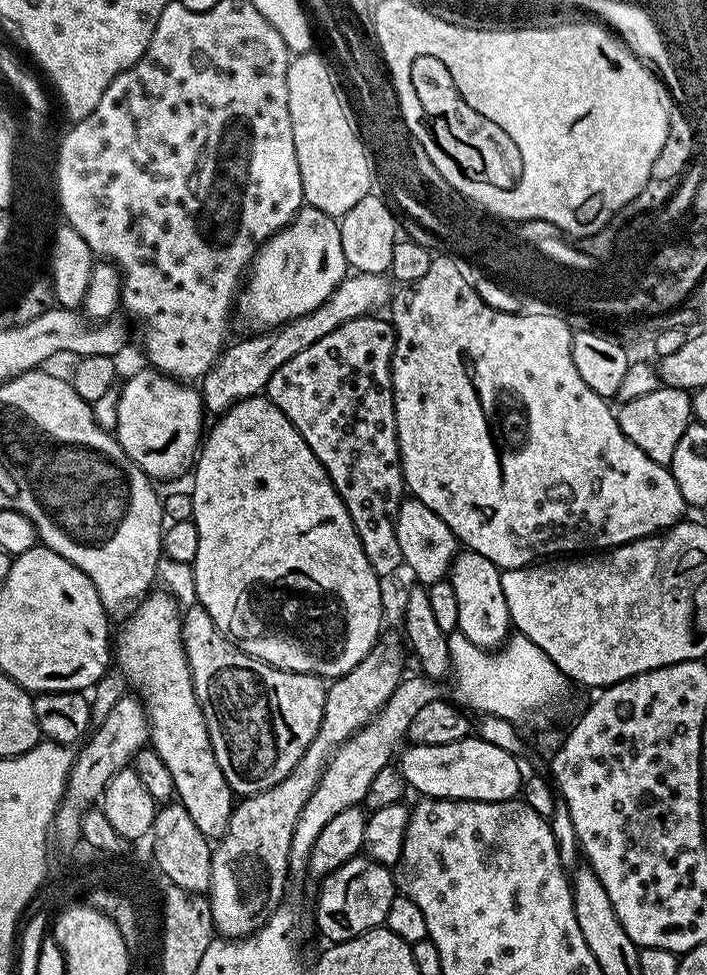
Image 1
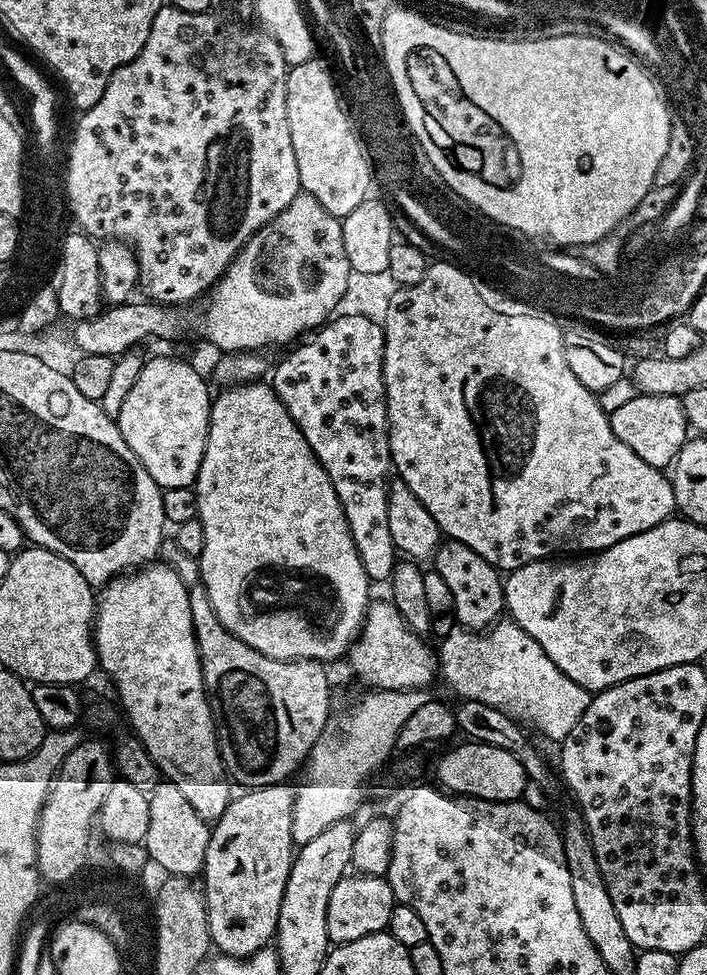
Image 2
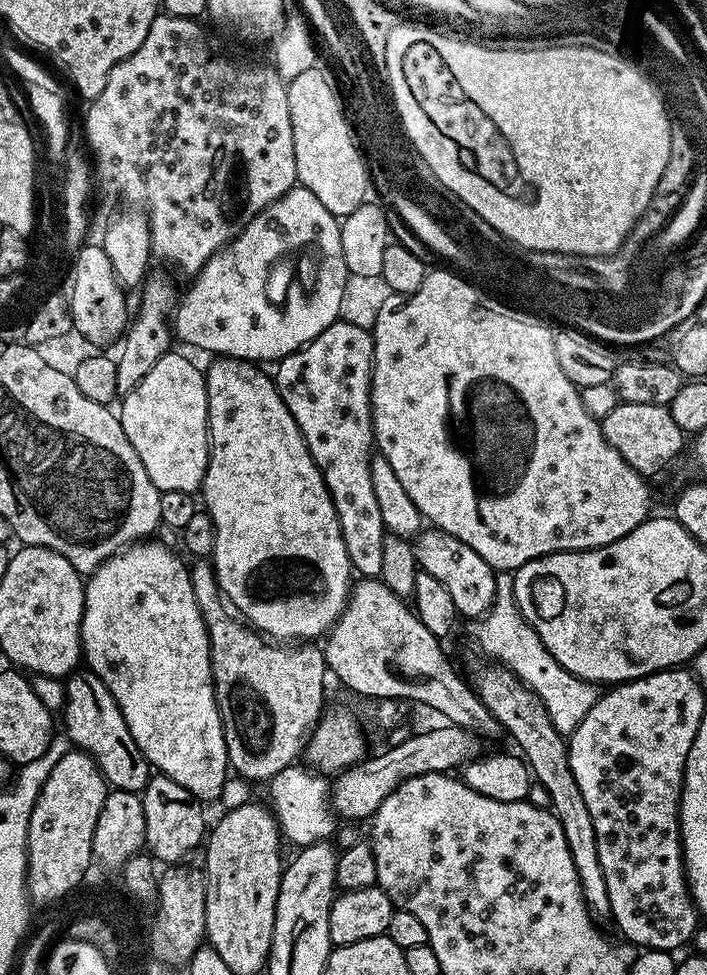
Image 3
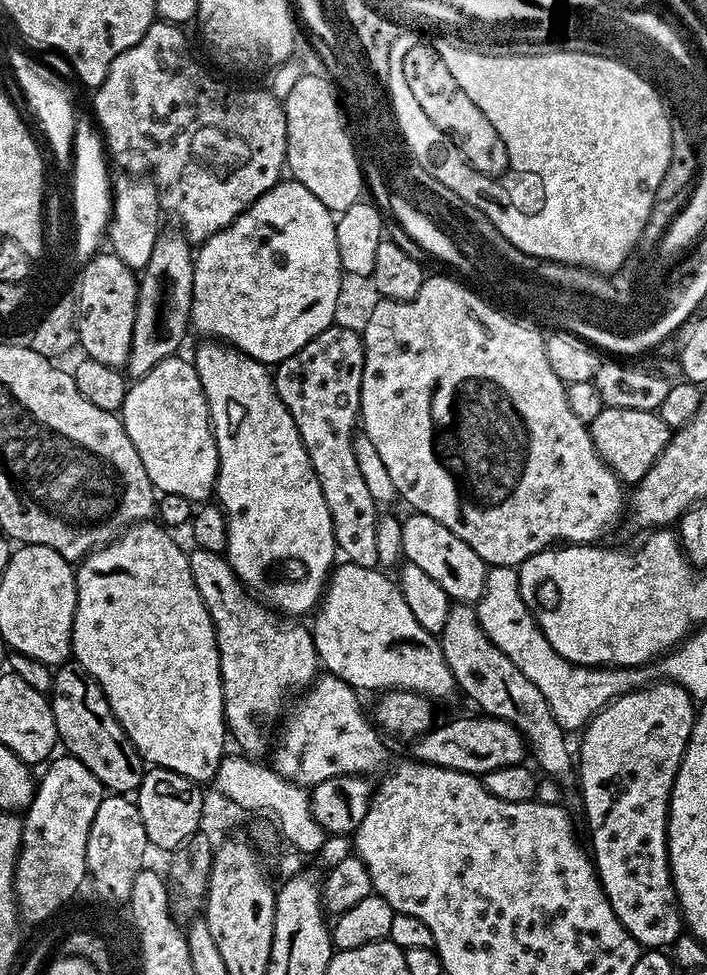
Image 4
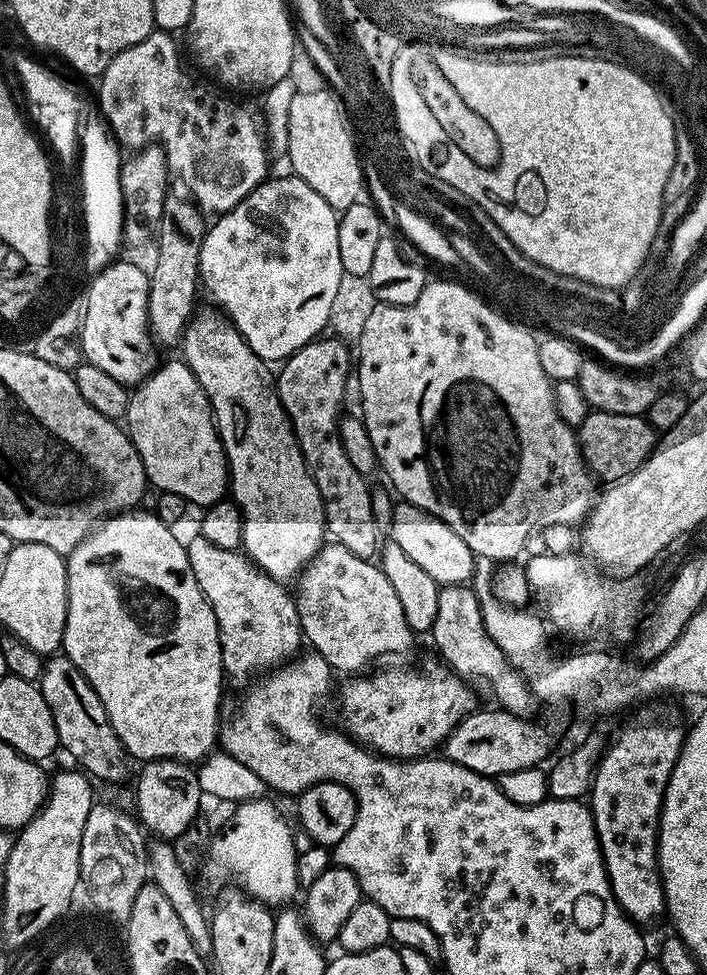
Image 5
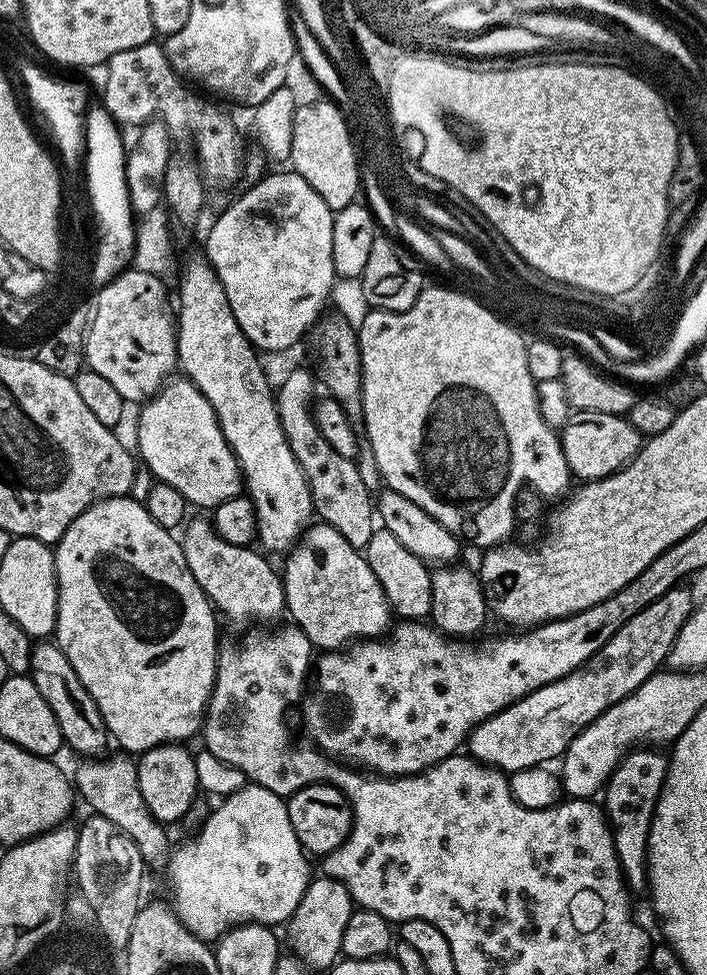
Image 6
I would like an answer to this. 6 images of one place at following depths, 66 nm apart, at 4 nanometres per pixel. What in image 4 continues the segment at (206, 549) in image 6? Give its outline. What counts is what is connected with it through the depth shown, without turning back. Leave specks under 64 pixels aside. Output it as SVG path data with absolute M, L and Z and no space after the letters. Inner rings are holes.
M196 548L188 561L190 574L194 574L194 586L198 586L198 594L202 594L202 602L216 631L224 723L243 755L260 758L264 751L264 755L269 751L268 739L274 736L272 723L281 719L289 703L288 695L307 689L317 679L314 638L307 623L285 618L251 595L221 553Z

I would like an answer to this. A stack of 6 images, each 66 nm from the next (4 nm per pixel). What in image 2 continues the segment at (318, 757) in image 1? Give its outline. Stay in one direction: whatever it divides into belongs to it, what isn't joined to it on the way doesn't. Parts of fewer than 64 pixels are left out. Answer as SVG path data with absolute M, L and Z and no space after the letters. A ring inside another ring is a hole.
M288 782L267 784L261 788L249 788L233 795L226 810L210 828L210 842L206 846L202 885L209 910L209 934L212 943L223 955L247 958L259 948L269 947L276 935L278 914L282 910L282 894L286 890L286 878L290 878L294 841L294 798L296 788Z

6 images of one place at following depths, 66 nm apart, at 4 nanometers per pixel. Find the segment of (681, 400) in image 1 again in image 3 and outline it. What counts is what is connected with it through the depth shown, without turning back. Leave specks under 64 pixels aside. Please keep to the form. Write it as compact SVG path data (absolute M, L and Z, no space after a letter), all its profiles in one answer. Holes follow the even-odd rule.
M617 403L604 419L600 420L600 429L610 446L626 458L628 465L639 476L653 478L684 448L686 433L679 428L672 417L672 409L668 406L653 404Z

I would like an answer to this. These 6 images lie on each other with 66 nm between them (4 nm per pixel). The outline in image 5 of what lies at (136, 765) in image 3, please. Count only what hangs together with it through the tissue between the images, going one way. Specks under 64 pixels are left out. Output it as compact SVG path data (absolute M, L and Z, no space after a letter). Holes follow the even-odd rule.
M53 654L44 660L38 687L42 698L46 698L46 706L50 706L50 714L54 714L60 748L68 751L89 777L97 781L109 780L112 784L122 783L128 776L129 754L122 746L118 734L114 734L114 726L110 726L102 698L94 694L94 686L86 682L82 670L78 670L78 666L74 666L68 656Z

